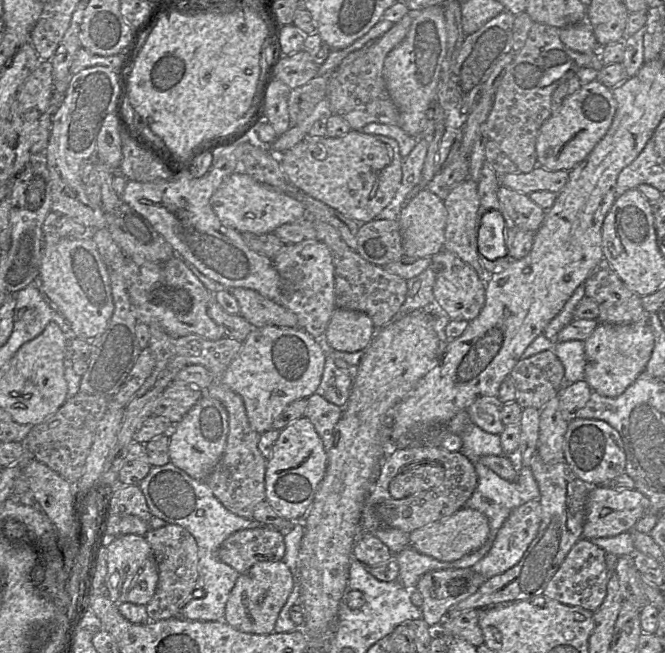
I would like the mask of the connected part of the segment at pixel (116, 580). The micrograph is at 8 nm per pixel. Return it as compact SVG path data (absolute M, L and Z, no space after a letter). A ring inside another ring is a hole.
M127 534L106 537L107 576L106 596L113 603L146 605L153 597L158 583L158 569L151 546L145 536Z

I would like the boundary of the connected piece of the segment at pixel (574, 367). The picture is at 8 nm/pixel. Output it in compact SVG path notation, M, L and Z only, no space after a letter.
M569 340L555 344L553 352L564 366L565 384L584 380L585 368L584 341Z

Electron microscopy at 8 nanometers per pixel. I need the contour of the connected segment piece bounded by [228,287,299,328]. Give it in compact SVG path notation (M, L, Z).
M241 287L228 290L238 302L240 315L254 328L265 326L299 328L297 316L292 311L257 291Z

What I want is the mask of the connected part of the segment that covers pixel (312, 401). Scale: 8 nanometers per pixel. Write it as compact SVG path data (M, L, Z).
M317 393L309 396L307 401L304 417L312 422L324 448L328 451L333 445L334 427L341 418L343 409Z

